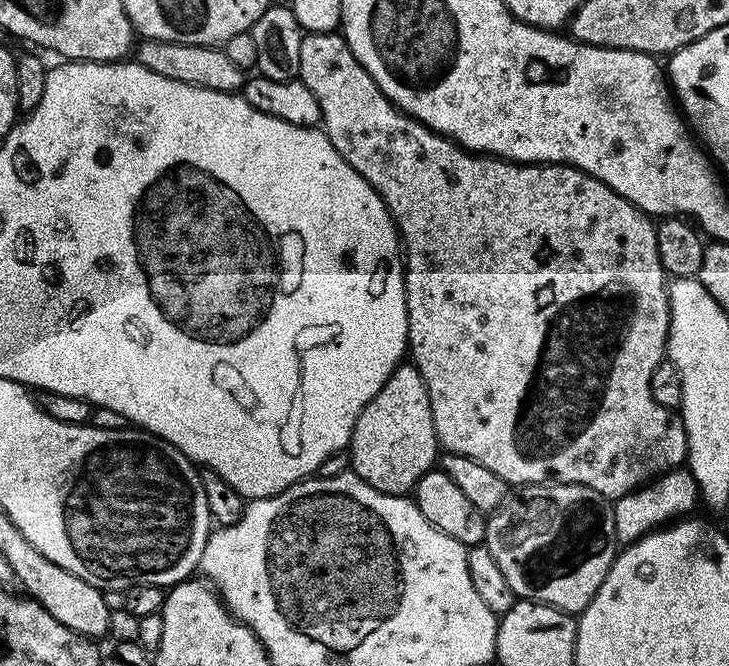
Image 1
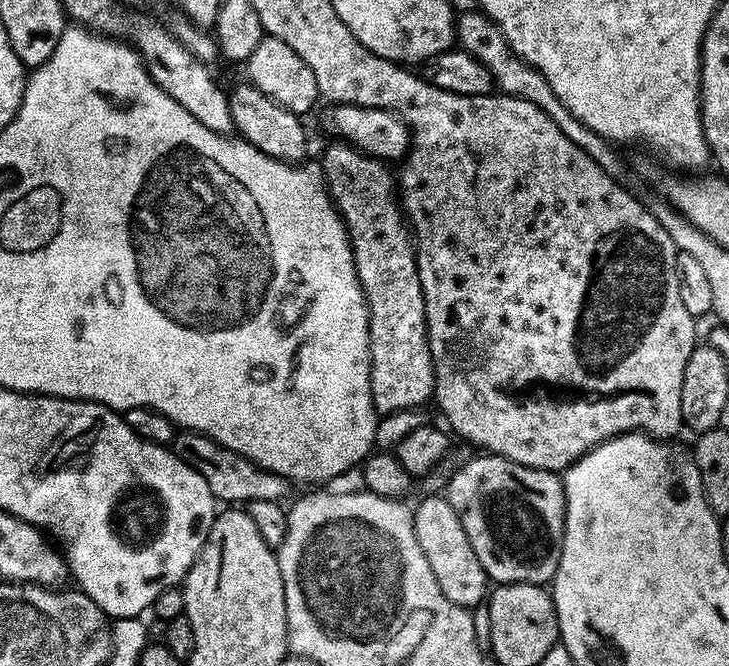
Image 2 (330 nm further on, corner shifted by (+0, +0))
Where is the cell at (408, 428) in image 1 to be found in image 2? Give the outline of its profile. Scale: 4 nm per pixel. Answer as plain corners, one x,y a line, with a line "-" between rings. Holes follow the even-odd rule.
333,143
333,148
324,156
322,175
329,196
342,213
342,219
352,241
352,261
364,289
364,301
368,304
368,329
370,330
370,394
377,413
397,412
420,408
433,399
436,390
434,366
428,345
428,331
424,317
422,286
418,282
416,249
410,229
401,209
388,199
394,196
394,176
388,173
389,165
365,156
363,152
343,143

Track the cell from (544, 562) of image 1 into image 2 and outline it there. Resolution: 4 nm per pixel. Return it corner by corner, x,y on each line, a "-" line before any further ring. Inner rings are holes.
476,454
450,478
446,499
454,506
489,581
541,586
551,582
562,554
566,507
564,481
557,473
527,468
505,456

